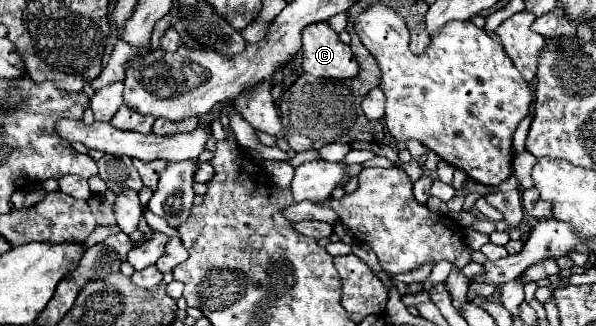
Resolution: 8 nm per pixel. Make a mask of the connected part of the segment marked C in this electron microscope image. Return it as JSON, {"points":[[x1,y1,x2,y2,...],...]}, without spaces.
{"points":[[327,22,303,30,303,70,321,78,355,78,359,62]]}

